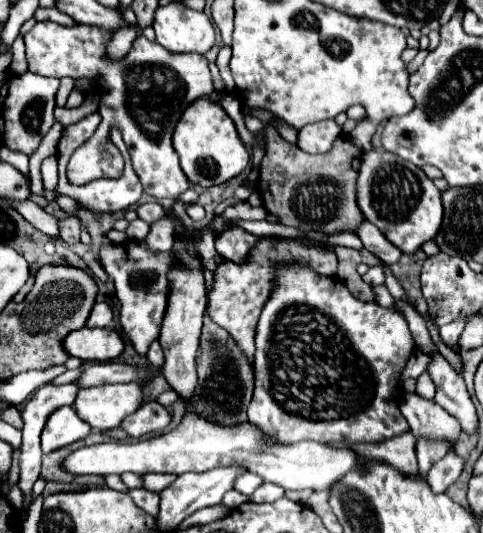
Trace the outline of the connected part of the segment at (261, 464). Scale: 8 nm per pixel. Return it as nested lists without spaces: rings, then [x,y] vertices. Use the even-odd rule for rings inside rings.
[[[188,414],[178,428],[168,434],[162,434],[152,440],[128,444],[128,442],[108,442],[84,446],[64,460],[64,468],[70,474],[150,474],[150,472],[206,472],[212,468],[238,465],[248,472],[258,474],[266,482],[274,483],[285,490],[330,490],[332,484],[338,484],[354,466],[360,464],[360,458],[350,448],[334,448],[320,442],[300,442],[300,444],[272,444],[252,426],[240,424],[234,428],[224,428],[210,424],[196,414]]]

